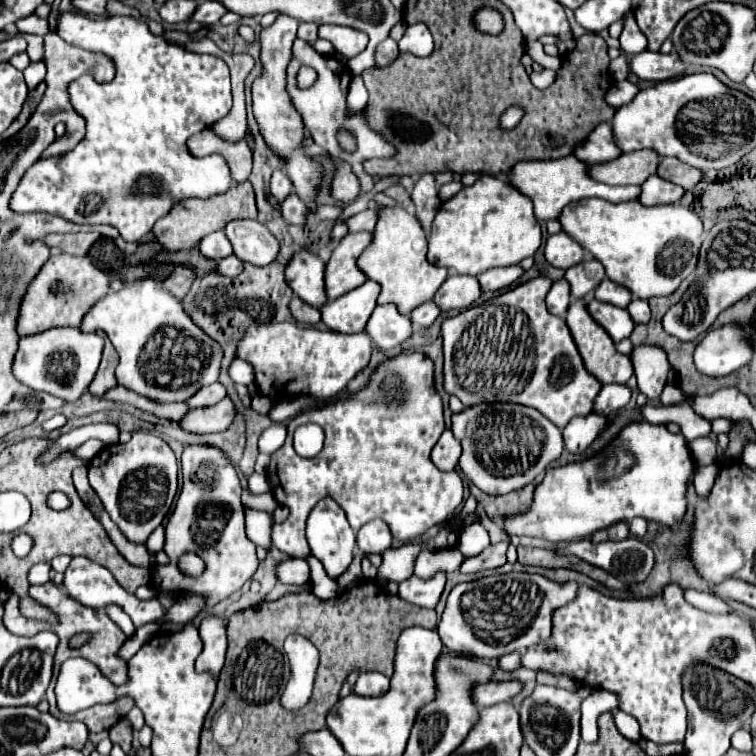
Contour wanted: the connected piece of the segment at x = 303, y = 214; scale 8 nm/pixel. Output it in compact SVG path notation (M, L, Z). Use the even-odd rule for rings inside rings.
M295 193L281 203L281 213L289 225L307 225L307 207Z

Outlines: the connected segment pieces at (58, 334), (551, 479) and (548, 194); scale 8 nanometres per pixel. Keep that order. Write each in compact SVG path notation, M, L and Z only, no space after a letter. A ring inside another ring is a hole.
M55 327L55 329L47 329L43 333L37 333L37 335L23 337L19 341L19 351L17 351L15 363L13 363L13 375L31 389L47 391L51 395L57 395L57 397L73 403L85 391L99 397L107 389L115 387L117 385L117 379L115 379L117 361L119 361L119 357L115 353L115 347L111 345L111 341L107 337L105 337L105 349L103 349L103 337L99 337L97 333L85 333L75 327Z
M641 421L641 423L631 423L627 429L623 429L619 435L619 441L625 449L631 449L631 453L635 453L635 469L631 469L631 473L623 473L623 477L615 477L615 481L607 481L607 485L603 485L603 481L595 477L595 469L591 469L591 461L567 463L563 467L549 469L545 479L535 487L533 503L529 505L529 509L507 517L503 521L503 533L507 537L515 537L515 535L517 537L539 537L551 543L559 543L559 541L583 539L617 521L631 521L633 517L659 521L663 525L673 525L681 521L687 511L687 499L685 499L687 481L691 473L695 471L685 437L681 433L679 435L669 433L665 425L651 425L647 421Z
M575 155L553 159L553 161L521 161L509 173L509 181L523 195L529 195L533 199L535 217L539 221L559 219L559 213L563 211L565 205L571 205L571 203L581 201L581 199L597 197L597 199L619 203L619 201L635 201L635 199L639 199L639 193L641 193L641 187L635 187L635 185L631 185L631 187L609 187L605 183L593 181L589 177L589 165L579 161Z

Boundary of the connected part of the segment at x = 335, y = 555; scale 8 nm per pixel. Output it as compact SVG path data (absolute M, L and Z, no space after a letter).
M333 499L319 501L319 505L311 511L311 515L307 519L307 541L309 541L311 553L323 563L323 569L331 579L341 577L343 571L347 571L347 567L353 561L355 531L347 525L347 517L345 517L343 509Z

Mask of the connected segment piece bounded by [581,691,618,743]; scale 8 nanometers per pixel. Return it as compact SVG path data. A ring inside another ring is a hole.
M591 691L589 697L581 703L581 737L587 743L597 741L597 717L618 707L613 693L607 691Z

